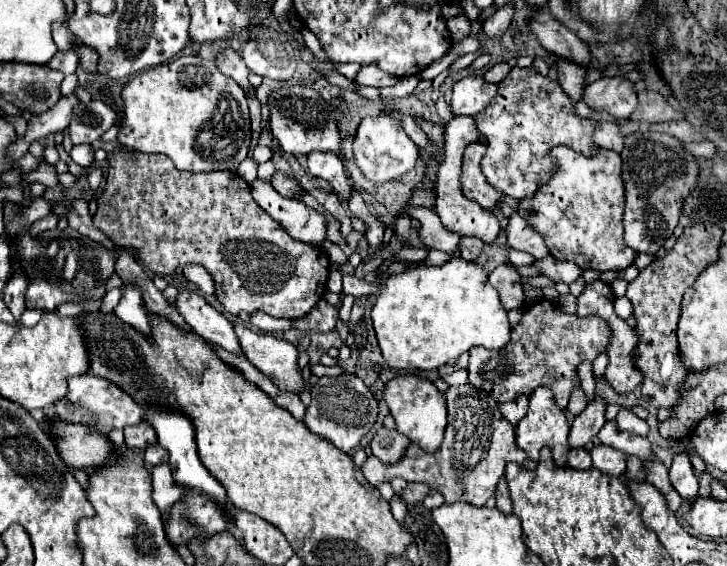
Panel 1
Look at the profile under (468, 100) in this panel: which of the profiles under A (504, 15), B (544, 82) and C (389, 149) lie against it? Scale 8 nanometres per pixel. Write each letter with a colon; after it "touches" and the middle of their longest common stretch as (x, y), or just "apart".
A: apart
B: touches (489, 103)
C: apart

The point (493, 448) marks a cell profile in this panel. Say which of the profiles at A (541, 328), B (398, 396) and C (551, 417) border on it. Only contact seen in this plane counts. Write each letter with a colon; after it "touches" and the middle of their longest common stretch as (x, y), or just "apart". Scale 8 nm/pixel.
A: touches (485, 392)
B: touches (443, 433)
C: touches (521, 449)

